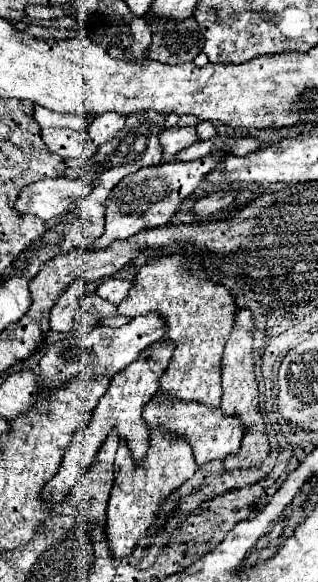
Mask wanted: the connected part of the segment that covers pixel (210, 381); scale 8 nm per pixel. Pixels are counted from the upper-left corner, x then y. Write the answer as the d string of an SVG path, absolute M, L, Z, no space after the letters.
M185 254L159 256L149 260L137 274L127 300L117 306L121 316L141 316L149 312L159 312L165 322L165 340L173 342L173 356L169 370L165 370L159 396L175 398L181 402L199 402L211 408L221 404L221 354L229 339L237 306L227 288L211 282L209 278L199 278L187 274Z

